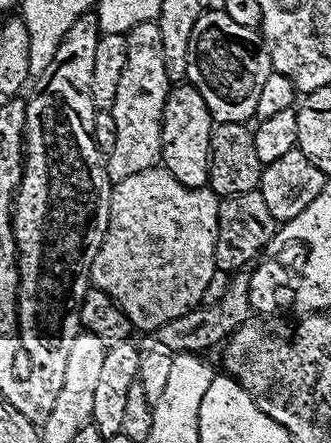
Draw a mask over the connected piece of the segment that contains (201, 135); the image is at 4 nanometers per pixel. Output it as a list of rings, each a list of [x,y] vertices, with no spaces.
[[[190,87],[173,96],[164,120],[164,167],[187,188],[202,189],[211,182],[212,148],[214,146],[215,116],[211,104]]]

